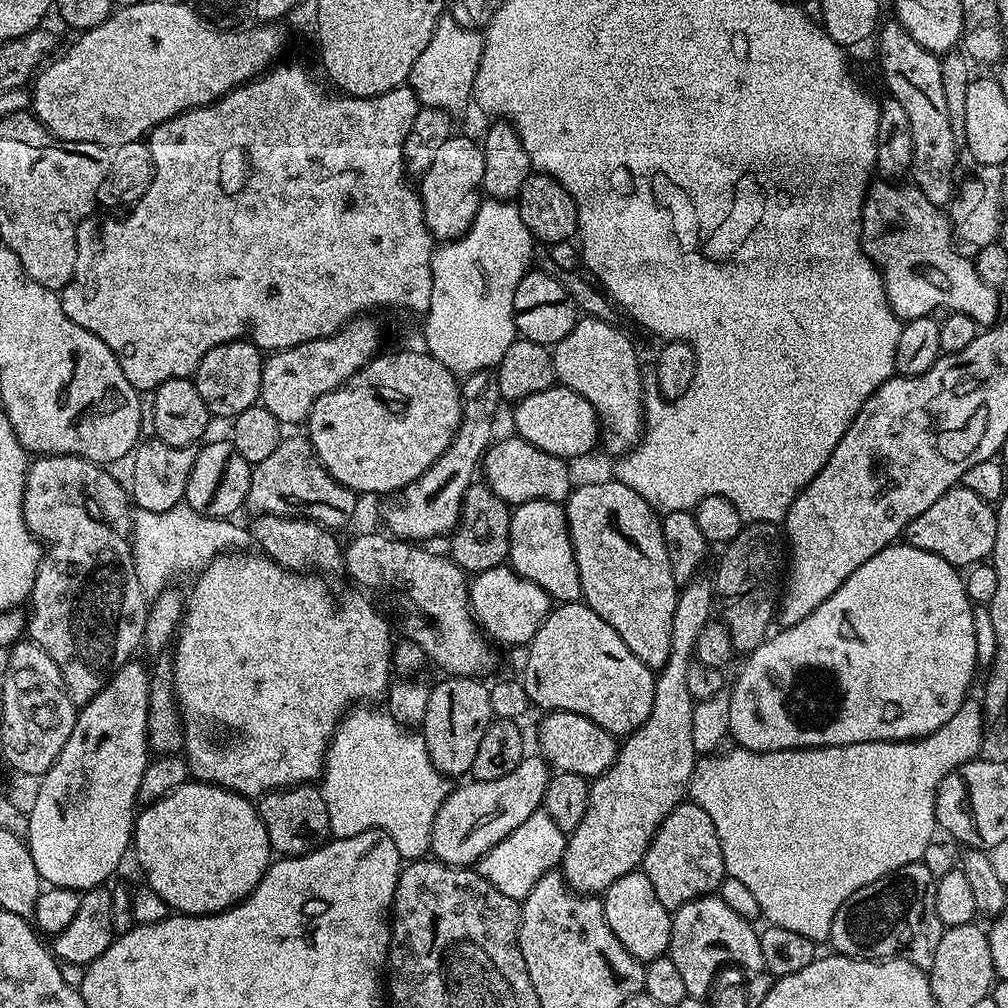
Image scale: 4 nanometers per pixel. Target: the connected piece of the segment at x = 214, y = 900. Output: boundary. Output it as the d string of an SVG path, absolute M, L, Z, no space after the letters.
M195 778L178 786L161 800L139 809L132 829L131 847L148 879L145 880L147 887L162 894L169 909L185 916L209 916L239 904L255 890L274 859L257 805L247 796L239 796L228 788L205 784Z

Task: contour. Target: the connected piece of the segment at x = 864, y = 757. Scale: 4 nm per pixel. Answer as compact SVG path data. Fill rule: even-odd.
M969 698L964 705L938 730L919 740L879 740L878 742L858 742L846 746L830 746L829 748L787 748L781 752L755 752L749 748L732 746L729 752L720 752L717 756L701 755L696 761L692 777L688 783L688 796L691 803L702 806L706 814L710 814L710 822L714 822L714 830L718 842L722 846L724 871L727 875L738 878L753 892L760 907L760 915L773 928L794 930L794 934L802 934L802 938L810 938L817 942L828 940L830 930L834 926L834 914L838 914L838 906L854 894L854 890L862 890L862 886L870 886L870 882L878 882L886 874L898 870L907 864L919 864L926 848L934 843L936 823L936 791L946 778L958 766L977 759L981 755L982 745L986 740L986 720L984 712Z

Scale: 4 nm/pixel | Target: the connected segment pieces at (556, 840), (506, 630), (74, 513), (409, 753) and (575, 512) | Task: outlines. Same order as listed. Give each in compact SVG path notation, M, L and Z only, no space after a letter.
M544 811L530 814L518 830L514 830L502 842L498 842L478 861L478 870L484 877L506 898L514 898L522 902L534 890L534 882L542 878L542 874L553 871L563 861L564 851L568 845L568 836L562 830L558 830L554 818Z
M508 564L475 573L470 580L468 602L477 625L497 645L500 643L524 646L531 643L534 634L552 609L551 596L536 583L522 580Z
M36 456L28 465L28 477L24 483L24 521L28 528L32 529L33 536L43 538L46 541L46 547L43 549L40 557L40 565L34 578L30 605L32 609L26 612L26 636L31 643L37 644L58 666L58 670L64 679L64 685L68 691L68 697L72 699L73 704L83 706L88 704L96 695L101 692L110 682L112 675L120 669L123 664L137 655L136 647L141 647L144 639L144 627L146 626L149 601L144 599L142 586L138 586L138 574L134 570L134 554L132 553L132 542L127 535L124 536L115 528L112 523L120 520L124 515L129 515L130 496L127 491L120 489L120 484L111 476L107 467L90 462L81 456Z
M356 706L345 715L344 719L336 726L335 732L332 734L332 740L328 743L328 750L324 753L324 770L322 779L319 781L318 787L322 798L326 802L326 814L330 814L330 830L335 839L350 838L354 834L362 834L366 830L382 830L386 834L390 834L390 838L394 838L394 846L398 846L398 854L401 861L411 862L429 855L432 847L432 827L434 826L434 818L438 814L438 806L442 806L442 802L448 796L450 784L446 777L437 770L430 760L430 754L427 753L426 742L421 733L407 732L405 725L401 721L395 720L387 710L376 709L376 706Z
M615 478L596 480L581 488L580 485L573 487L563 510L578 562L583 603L594 610L598 618L614 626L618 638L630 646L630 650L647 668L659 670L670 654L670 626L674 622L674 606L678 595L678 585L670 570L670 554L666 550L660 525L661 517L644 501L642 494L634 494L630 486Z

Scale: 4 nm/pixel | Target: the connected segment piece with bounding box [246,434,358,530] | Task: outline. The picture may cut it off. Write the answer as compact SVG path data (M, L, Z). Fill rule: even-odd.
M307 435L281 439L278 450L254 465L248 491L247 511L252 514L278 514L279 516L302 516L316 520L333 530L343 524L353 523L357 493L351 492L342 482L335 480L316 457Z

